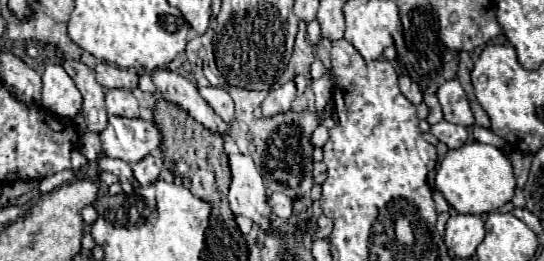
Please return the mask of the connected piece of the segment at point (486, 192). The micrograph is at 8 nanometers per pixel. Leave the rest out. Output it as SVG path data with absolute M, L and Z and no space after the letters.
M474 141L448 151L444 161L440 163L440 169L436 171L436 187L458 213L484 215L506 205L512 199L516 179L512 173L512 163L500 149Z

